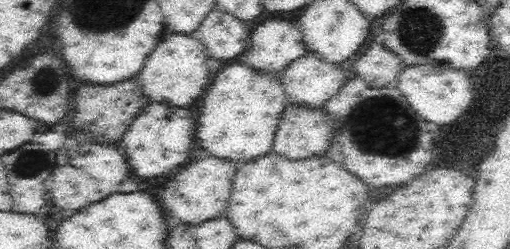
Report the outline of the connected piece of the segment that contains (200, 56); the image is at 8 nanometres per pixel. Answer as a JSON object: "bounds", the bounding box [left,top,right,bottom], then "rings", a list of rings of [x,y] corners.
{"bounds":[139,32,207,104],"rings":[[[171,32],[161,38],[161,42],[155,46],[155,50],[147,56],[139,78],[143,82],[145,94],[151,96],[153,100],[167,102],[167,104],[191,104],[197,96],[203,94],[203,86],[207,82],[207,46],[203,40],[193,38],[191,34],[181,32]]]}

